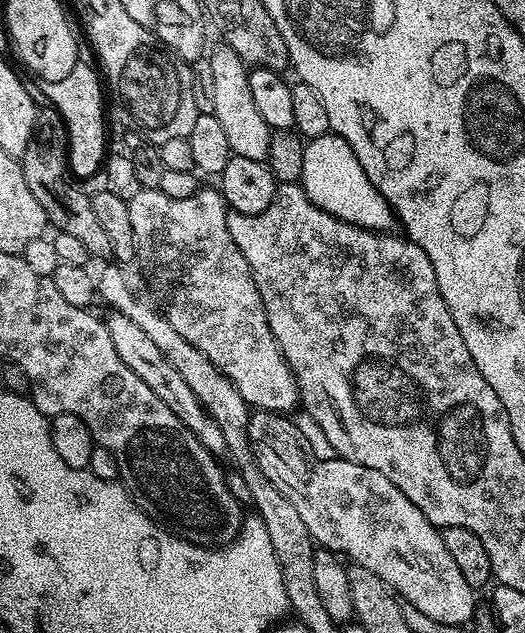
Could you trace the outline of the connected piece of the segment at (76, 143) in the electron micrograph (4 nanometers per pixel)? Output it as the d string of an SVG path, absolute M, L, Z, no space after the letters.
M79 62L67 78L59 82L44 82L43 90L50 105L56 108L63 118L69 135L69 171L74 177L93 176L102 171L103 161L107 155L105 144L105 96L101 93L103 80L98 69L92 63Z

